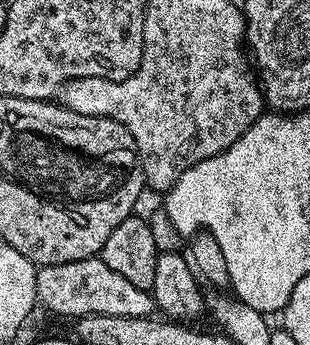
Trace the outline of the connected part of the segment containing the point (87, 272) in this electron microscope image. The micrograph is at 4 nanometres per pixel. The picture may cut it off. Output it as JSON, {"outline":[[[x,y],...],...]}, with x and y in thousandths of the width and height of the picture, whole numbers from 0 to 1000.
{"outline":[[[319,748],[148,771],[116,791],[116,864],[181,916],[255,922],[297,913],[368,913],[381,922],[487,919],[497,904],[487,855],[406,817],[394,794],[368,794]]]}

